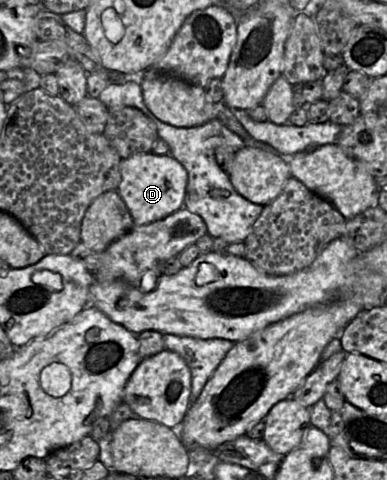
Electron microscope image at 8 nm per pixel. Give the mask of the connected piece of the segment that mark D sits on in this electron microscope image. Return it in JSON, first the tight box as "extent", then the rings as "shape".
{"extent":[116,154,188,226],"shape":[[[134,154],[120,163],[121,181],[116,190],[124,201],[135,226],[166,218],[184,207],[188,174],[170,154]]]}

